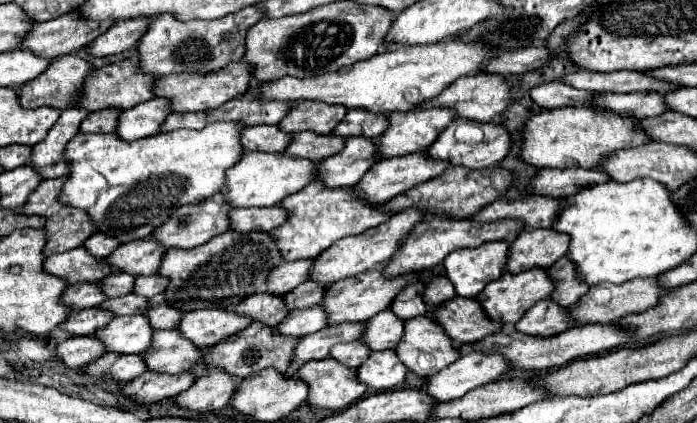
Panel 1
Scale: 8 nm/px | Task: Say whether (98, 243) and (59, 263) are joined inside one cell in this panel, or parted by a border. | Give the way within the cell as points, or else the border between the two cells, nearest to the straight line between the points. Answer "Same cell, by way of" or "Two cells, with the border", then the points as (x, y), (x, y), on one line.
Two cells, with the border (82, 246), (85, 247), (86, 251), (88, 251), (90, 257), (104, 259)

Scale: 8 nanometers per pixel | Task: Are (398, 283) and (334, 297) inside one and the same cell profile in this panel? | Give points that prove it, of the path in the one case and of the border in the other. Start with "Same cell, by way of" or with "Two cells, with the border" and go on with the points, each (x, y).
Same cell, by way of (358, 299)

